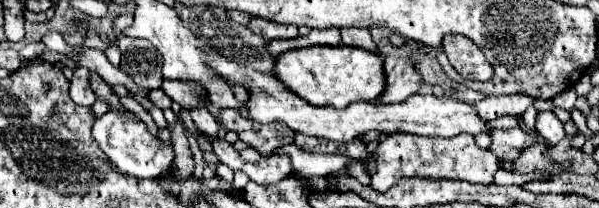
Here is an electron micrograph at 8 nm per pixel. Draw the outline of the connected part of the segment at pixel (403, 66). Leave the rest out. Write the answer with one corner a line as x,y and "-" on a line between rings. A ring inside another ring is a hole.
387,57
383,67
385,67
385,89
375,99
375,105
405,101
409,95
415,95
419,91
421,77
407,57

